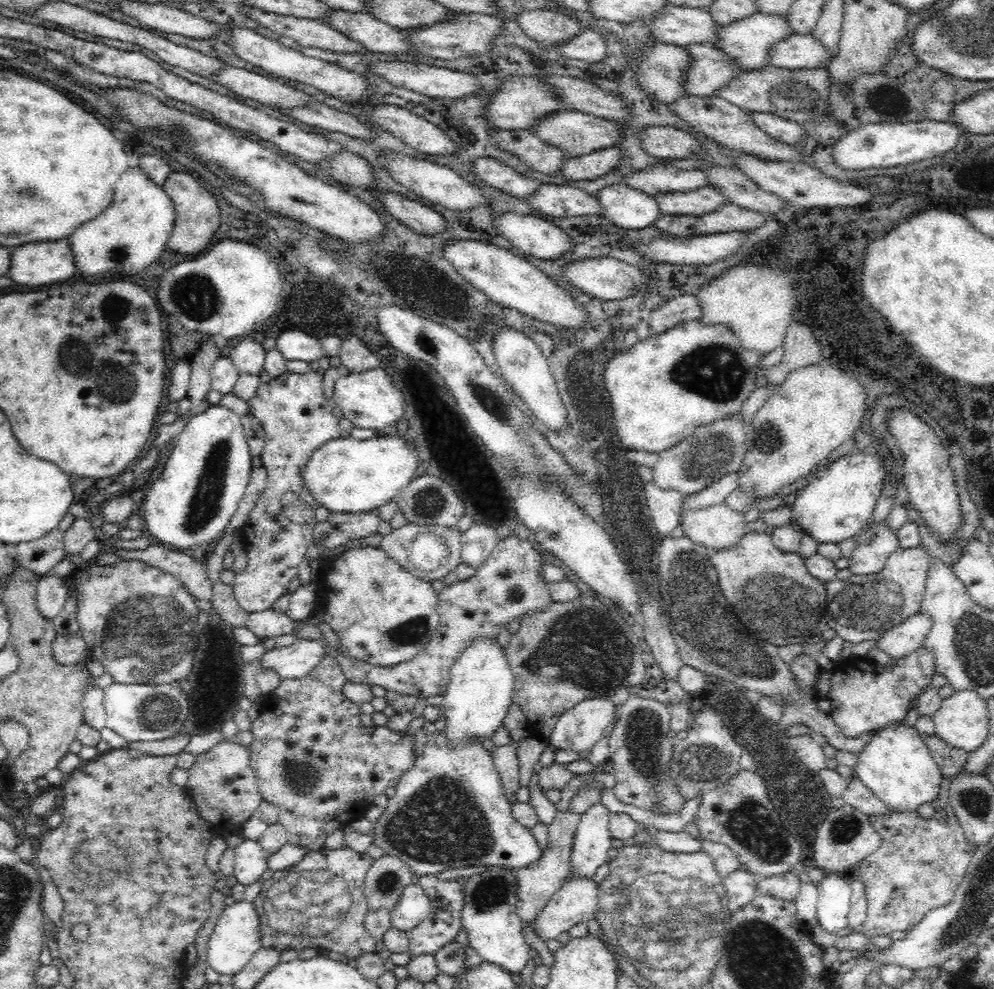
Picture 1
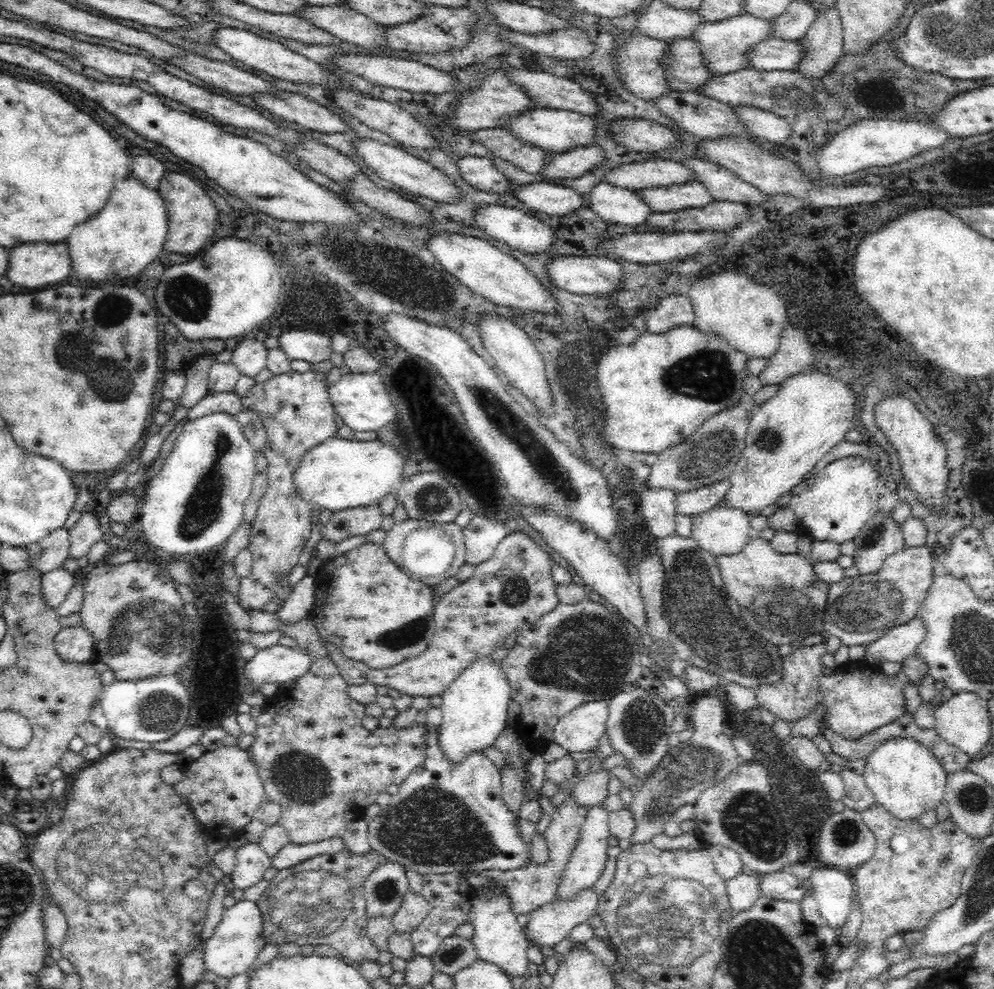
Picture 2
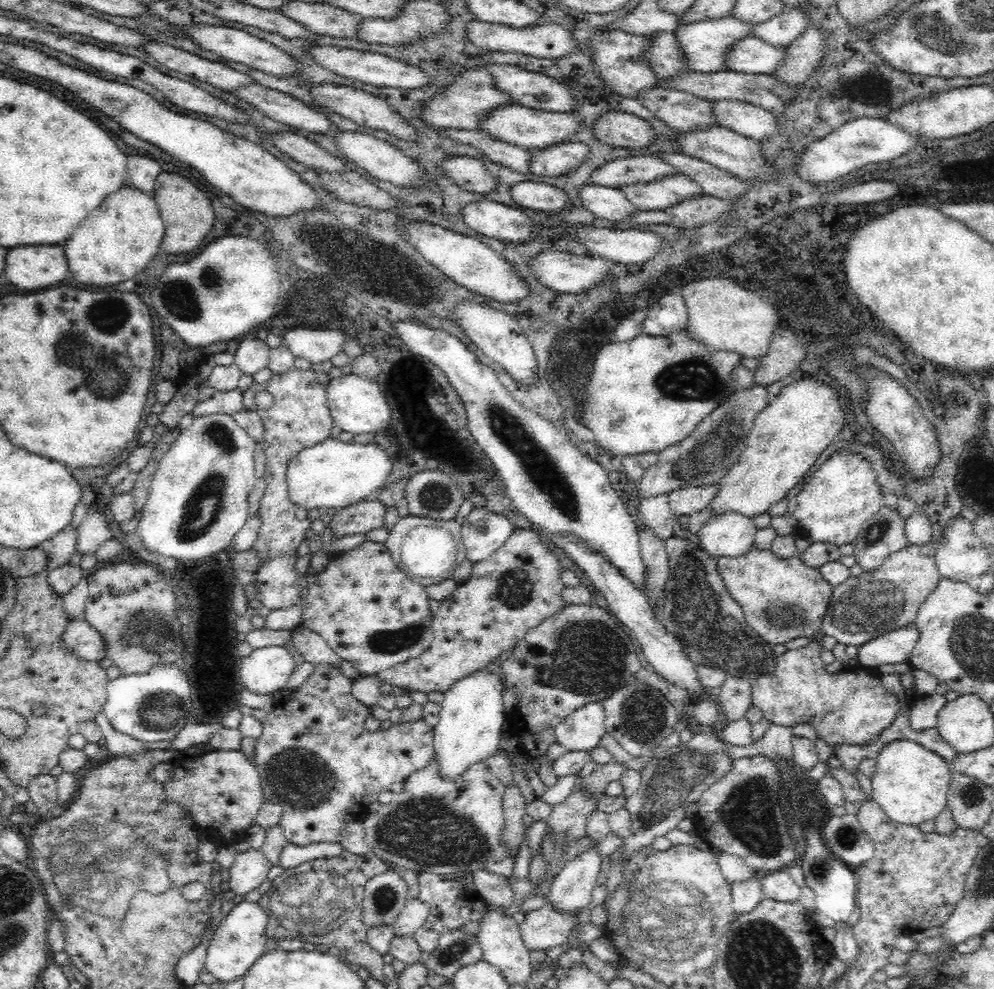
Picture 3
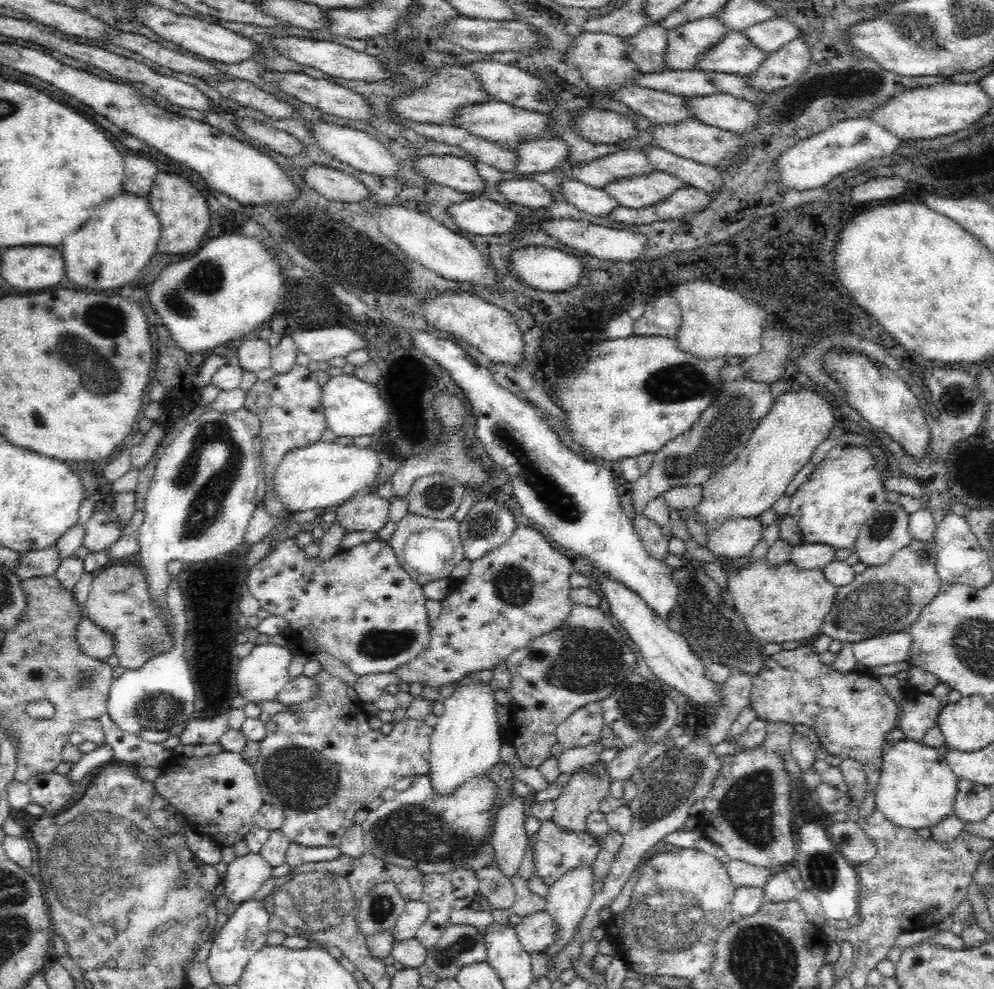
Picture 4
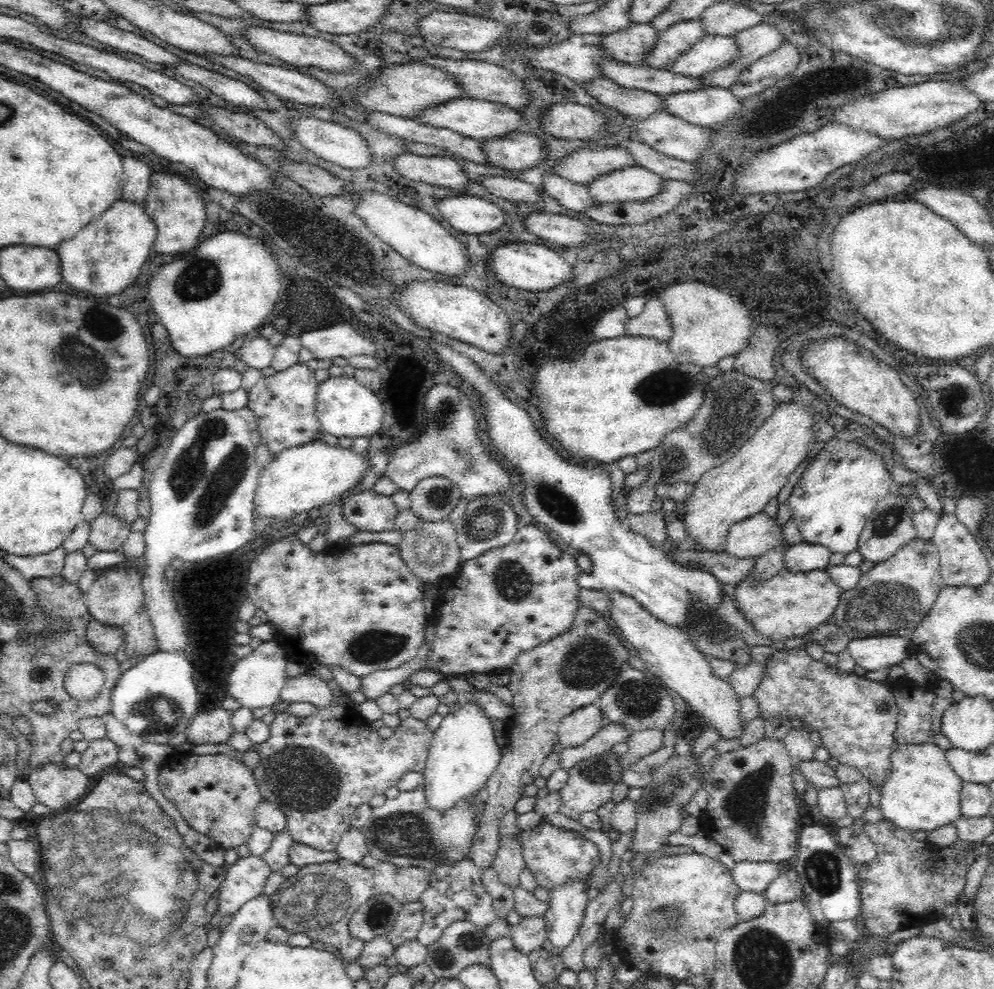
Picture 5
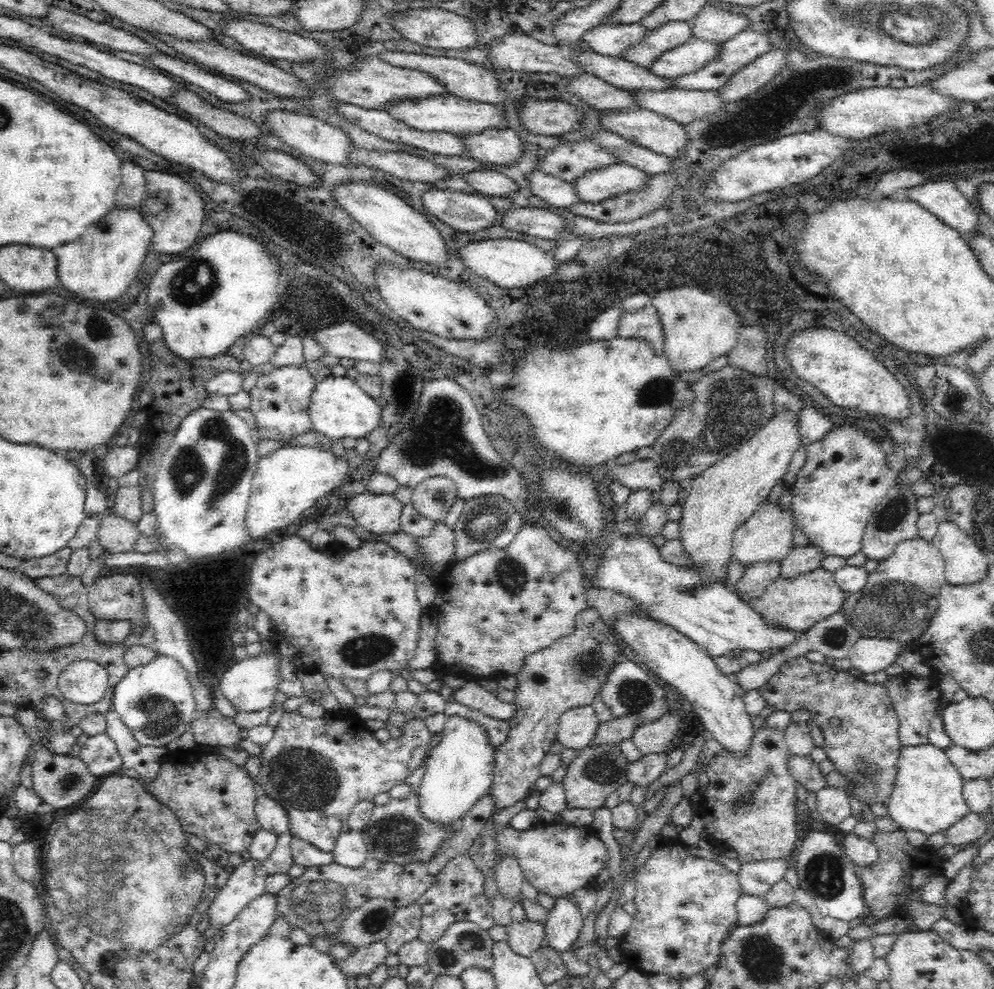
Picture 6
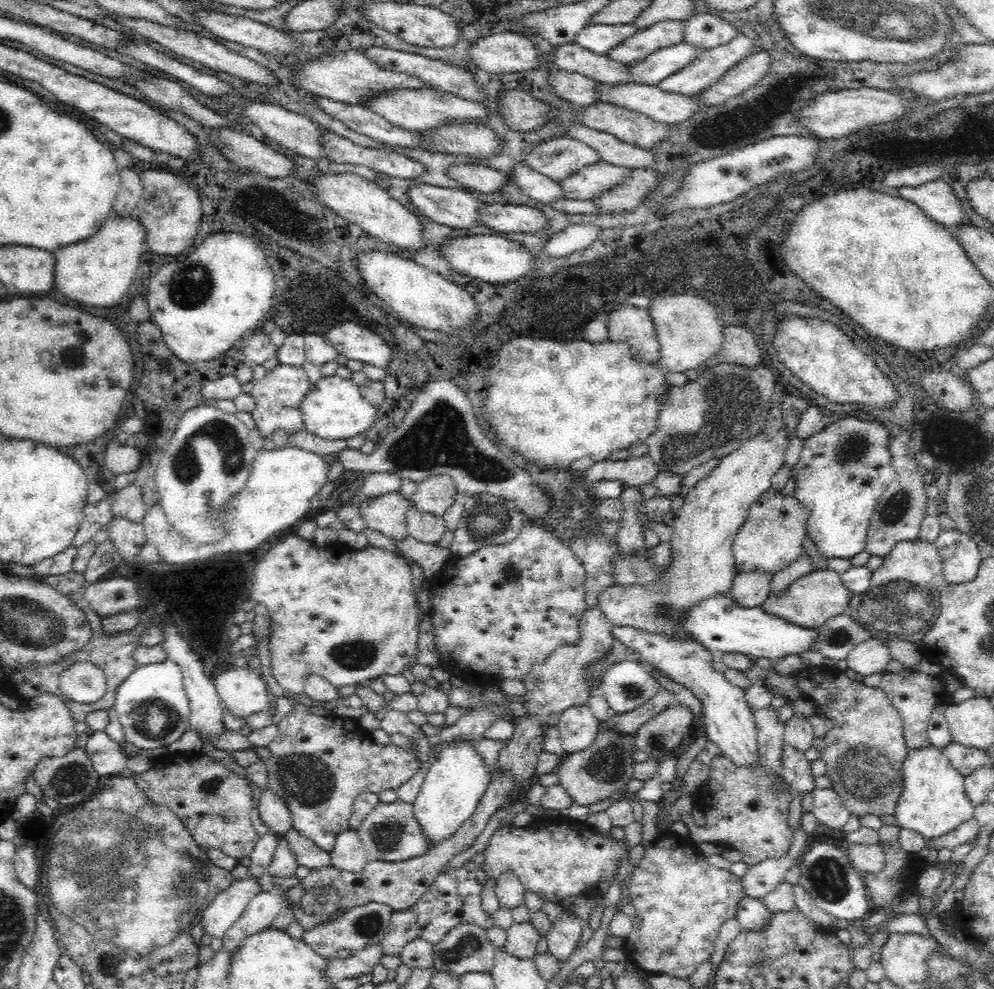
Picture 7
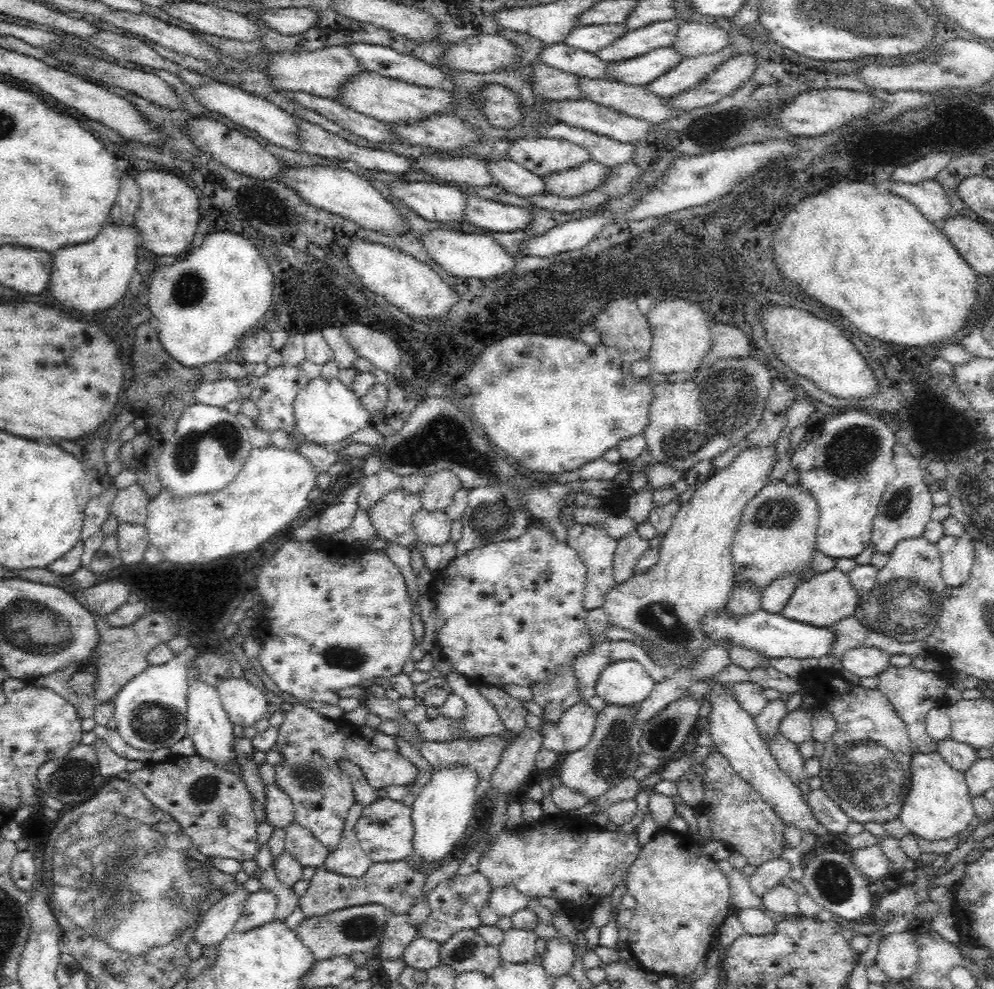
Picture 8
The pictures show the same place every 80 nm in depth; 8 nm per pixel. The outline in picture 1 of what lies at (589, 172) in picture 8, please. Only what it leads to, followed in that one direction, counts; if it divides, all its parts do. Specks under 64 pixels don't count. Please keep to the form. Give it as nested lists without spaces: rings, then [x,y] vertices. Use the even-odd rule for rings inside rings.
[[[710,186],[688,192],[656,192],[650,196],[656,201],[660,215],[703,216],[728,202],[722,193]]]

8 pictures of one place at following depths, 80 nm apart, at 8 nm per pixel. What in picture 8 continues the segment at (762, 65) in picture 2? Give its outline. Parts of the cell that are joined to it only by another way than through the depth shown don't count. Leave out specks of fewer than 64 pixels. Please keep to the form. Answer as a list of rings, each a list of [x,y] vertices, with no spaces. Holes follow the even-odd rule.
[[[672,47],[657,48],[636,59],[610,62],[611,81],[627,86],[644,87],[666,70],[677,66],[681,56]]]

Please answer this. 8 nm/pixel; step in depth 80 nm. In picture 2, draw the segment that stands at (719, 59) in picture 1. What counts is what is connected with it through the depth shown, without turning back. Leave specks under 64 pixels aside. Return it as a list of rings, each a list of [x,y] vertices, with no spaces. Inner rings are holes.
[[[671,38],[671,40],[664,42],[667,50],[665,51],[665,56],[663,57],[661,66],[665,68],[665,72],[663,74],[665,74],[665,82],[669,91],[696,92],[698,91],[698,88],[706,85],[706,82],[709,82],[715,76],[715,74],[709,72],[709,70],[705,68],[698,44],[696,42],[682,38]]]

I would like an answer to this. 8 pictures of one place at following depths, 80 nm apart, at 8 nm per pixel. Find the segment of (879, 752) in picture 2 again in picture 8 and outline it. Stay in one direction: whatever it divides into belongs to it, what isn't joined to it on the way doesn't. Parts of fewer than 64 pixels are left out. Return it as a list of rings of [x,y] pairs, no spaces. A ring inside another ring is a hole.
[[[939,752],[913,753],[910,787],[899,819],[911,834],[929,841],[948,840],[966,830],[974,818],[972,797],[965,773],[952,768]]]

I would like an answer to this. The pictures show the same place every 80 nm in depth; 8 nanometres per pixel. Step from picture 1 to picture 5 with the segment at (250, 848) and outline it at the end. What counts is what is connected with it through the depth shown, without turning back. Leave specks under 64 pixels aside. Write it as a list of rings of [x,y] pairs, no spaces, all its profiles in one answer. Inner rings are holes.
[[[248,855],[229,866],[218,890],[216,912],[222,916],[233,914],[249,900],[263,893],[271,870],[263,857]]]

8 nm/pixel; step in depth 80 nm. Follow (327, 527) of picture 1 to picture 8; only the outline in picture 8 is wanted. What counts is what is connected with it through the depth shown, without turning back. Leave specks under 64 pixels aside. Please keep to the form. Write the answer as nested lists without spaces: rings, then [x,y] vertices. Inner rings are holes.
[[[401,487],[377,501],[369,508],[367,514],[380,538],[412,551],[414,546],[420,544],[420,539],[414,531],[412,517],[422,509],[420,493],[410,493]]]

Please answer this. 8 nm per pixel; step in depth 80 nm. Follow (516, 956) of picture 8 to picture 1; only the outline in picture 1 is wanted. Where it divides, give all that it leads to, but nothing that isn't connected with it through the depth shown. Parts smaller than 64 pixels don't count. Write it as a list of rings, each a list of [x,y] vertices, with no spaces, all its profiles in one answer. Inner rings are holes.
[[[570,877],[560,890],[549,900],[548,904],[542,908],[542,911],[536,914],[534,920],[534,931],[540,935],[542,940],[554,940],[563,932],[568,932],[574,924],[579,922],[587,923],[588,920],[595,917],[595,910],[599,901],[598,881],[588,879],[574,879]]]

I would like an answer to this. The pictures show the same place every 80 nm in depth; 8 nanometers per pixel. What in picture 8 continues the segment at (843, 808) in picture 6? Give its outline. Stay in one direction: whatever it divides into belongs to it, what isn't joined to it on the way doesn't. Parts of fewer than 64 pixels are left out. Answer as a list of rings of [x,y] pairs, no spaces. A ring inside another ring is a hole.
[[[821,788],[811,790],[807,800],[814,817],[825,829],[836,834],[845,832],[848,824],[850,824],[850,817],[836,805],[834,799],[830,799],[824,790]]]

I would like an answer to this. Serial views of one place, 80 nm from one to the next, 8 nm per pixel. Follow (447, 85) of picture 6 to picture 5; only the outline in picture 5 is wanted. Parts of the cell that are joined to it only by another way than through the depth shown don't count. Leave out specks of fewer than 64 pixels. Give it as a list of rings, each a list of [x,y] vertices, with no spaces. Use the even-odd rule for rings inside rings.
[[[438,57],[419,59],[418,61],[413,61],[413,63],[430,66],[431,68],[440,69],[443,72],[451,74],[457,80],[457,84],[461,86],[463,97],[466,99],[500,103],[511,109],[522,108],[522,106],[528,104],[529,94],[525,94],[525,87],[512,74],[509,74],[508,70],[500,66],[487,64],[478,60],[453,60]]]

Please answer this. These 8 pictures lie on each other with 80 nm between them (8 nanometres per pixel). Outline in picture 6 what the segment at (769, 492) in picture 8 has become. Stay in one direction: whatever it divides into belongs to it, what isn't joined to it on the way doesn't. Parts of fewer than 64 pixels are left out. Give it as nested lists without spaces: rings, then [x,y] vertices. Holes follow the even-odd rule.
[[[766,499],[759,504],[759,507],[752,512],[752,516],[732,536],[733,558],[745,568],[750,568],[750,566],[760,562],[763,564],[778,562],[781,564],[782,560],[796,548],[794,530],[798,530],[798,528],[791,507],[782,508],[777,500],[769,501]]]

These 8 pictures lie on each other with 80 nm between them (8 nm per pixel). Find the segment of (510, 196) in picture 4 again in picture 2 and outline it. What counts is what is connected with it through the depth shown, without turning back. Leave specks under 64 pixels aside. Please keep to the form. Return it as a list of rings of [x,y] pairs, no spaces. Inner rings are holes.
[[[544,181],[519,186],[514,196],[532,211],[548,216],[565,216],[588,204],[576,191]]]

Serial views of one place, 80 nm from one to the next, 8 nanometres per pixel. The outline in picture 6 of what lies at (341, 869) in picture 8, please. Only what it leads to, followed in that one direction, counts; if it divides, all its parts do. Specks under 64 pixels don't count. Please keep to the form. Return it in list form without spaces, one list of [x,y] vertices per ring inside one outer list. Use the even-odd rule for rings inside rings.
[[[356,831],[340,833],[331,851],[333,862],[351,869],[359,869],[369,857],[362,835]]]

